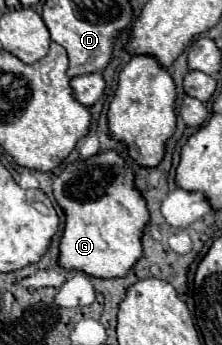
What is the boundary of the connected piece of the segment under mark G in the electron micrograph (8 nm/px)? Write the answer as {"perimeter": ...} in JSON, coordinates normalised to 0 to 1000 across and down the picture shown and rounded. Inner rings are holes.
{"perimeter":[[[527,441],[428,446],[383,470],[311,475],[239,528],[239,568],[293,620],[293,661],[266,701],[257,765],[293,783],[383,788],[419,806],[563,800],[635,748],[635,678],[671,643],[671,614],[635,557],[599,539],[599,481]]]}

